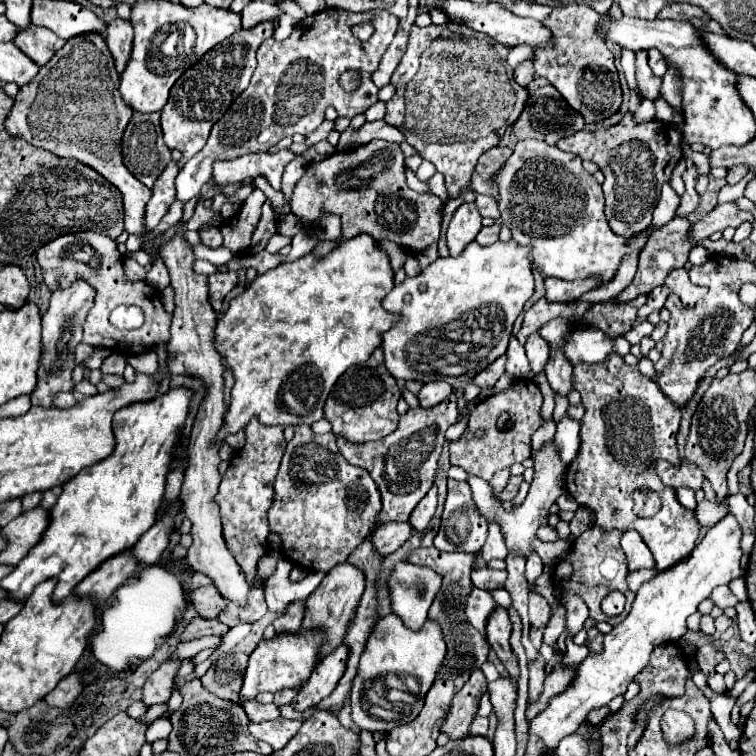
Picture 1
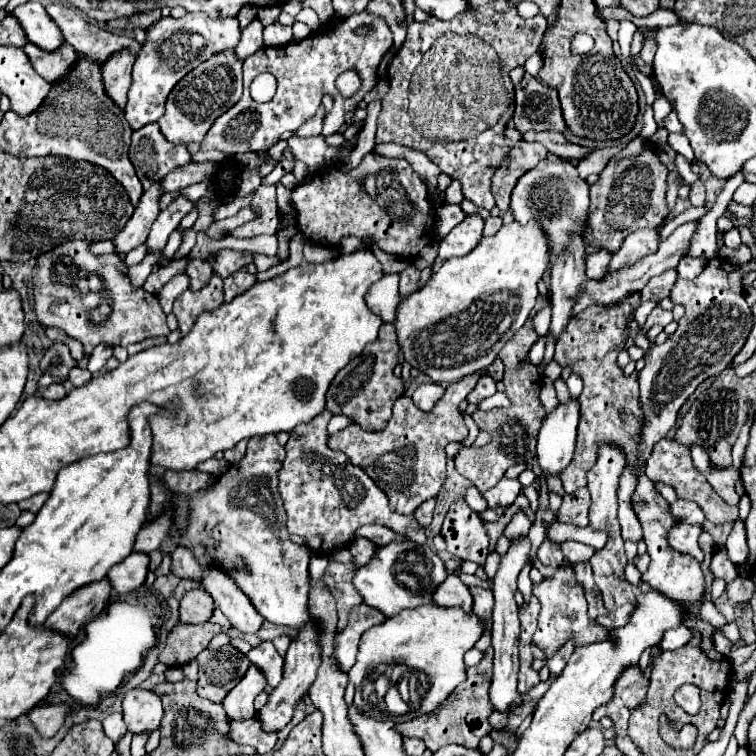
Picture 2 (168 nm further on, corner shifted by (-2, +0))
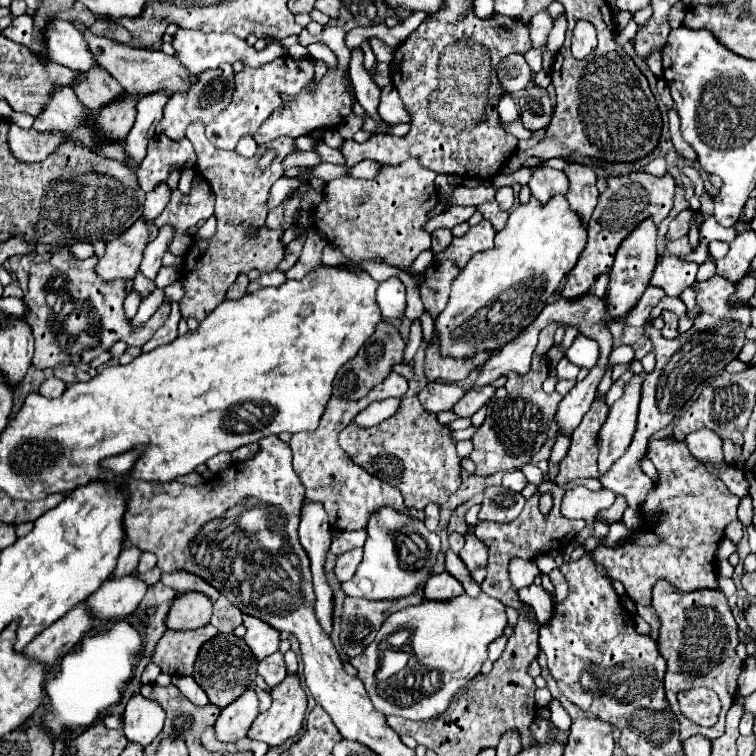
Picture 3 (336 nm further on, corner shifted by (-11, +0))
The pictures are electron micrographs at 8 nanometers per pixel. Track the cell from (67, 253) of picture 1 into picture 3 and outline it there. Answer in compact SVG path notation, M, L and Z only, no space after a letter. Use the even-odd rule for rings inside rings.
M63 250L53 254L47 262L33 264L29 272L29 292L23 300L31 308L27 324L35 336L33 366L37 370L53 368L63 362L89 364L119 340L141 348L147 340L151 340L151 336L165 324L169 316L169 304L161 304L145 326L133 328L131 320L127 320L123 314L125 284L103 284L99 276L95 276L97 256L75 260L75 268L71 268L71 260L73 256ZM85 334L91 334L91 340L79 340L79 336ZM95 340L99 340L99 344L93 344Z

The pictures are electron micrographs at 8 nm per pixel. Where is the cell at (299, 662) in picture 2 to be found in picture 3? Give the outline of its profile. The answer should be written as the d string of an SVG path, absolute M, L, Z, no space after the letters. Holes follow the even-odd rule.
M295 674L287 676L279 686L271 688L271 698L271 708L255 718L247 738L265 742L269 748L275 748L281 746L287 738L293 738L303 728L307 698Z

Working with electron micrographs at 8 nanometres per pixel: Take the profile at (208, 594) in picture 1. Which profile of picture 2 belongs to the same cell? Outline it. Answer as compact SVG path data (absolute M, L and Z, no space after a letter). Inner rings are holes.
M196 588L184 594L180 602L180 620L184 624L202 624L212 618L216 604L210 594L204 592L204 588Z

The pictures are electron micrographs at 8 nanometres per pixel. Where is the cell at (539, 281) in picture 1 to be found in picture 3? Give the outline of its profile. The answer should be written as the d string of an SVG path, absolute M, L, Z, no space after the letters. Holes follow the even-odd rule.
M549 324L541 330L539 344L533 352L531 370L525 376L519 376L515 372L507 372L505 374L507 376L507 382L505 382L507 396L501 400L491 400L487 404L485 422L477 428L477 432L471 438L473 452L469 458L475 462L477 476L491 476L501 470L511 472L511 470L521 468L523 464L527 464L533 458L533 454L539 452L539 448L547 440L547 434L551 428L549 424L555 418L559 400L563 400L561 394L557 394L557 392L545 394L541 388L545 378L549 376L549 366L547 366L545 354L553 346L555 330L557 330L557 324Z

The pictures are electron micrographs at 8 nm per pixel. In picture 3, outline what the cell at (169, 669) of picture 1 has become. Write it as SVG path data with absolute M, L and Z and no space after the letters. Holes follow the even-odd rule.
M137 694L127 702L125 708L125 716L123 716L125 738L129 742L147 746L161 732L163 720L165 720L163 708L159 708L159 704L155 704L153 700L147 700Z

